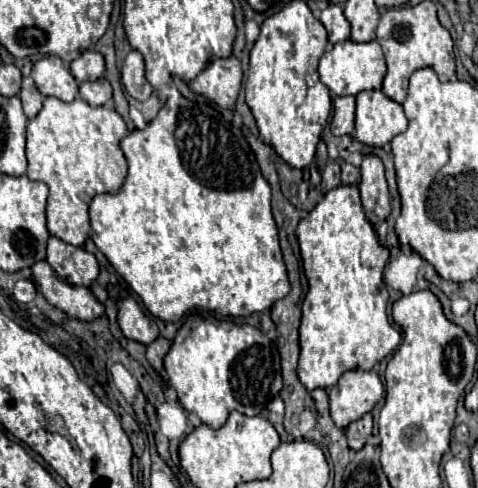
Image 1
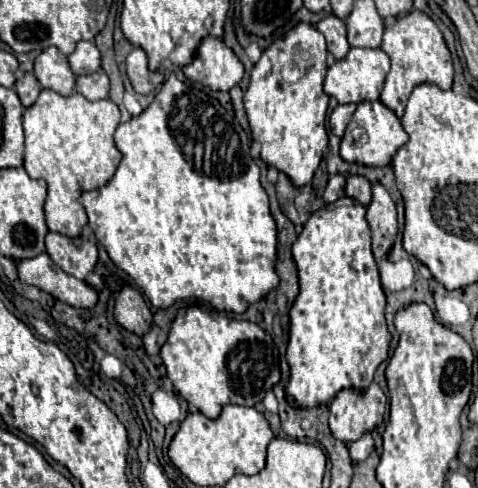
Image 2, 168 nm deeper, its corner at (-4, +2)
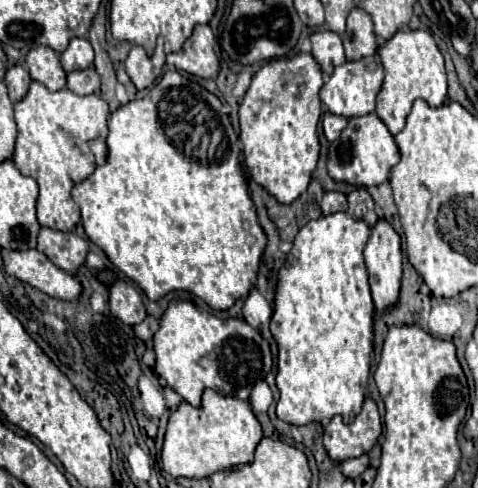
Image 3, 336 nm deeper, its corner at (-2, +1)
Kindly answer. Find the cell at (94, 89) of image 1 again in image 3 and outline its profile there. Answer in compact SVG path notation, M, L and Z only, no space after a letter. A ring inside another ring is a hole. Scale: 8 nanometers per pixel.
M94 67L76 71L76 73L68 73L68 83L66 87L76 93L76 95L90 95L90 93L98 93L100 91L100 75L96 73Z

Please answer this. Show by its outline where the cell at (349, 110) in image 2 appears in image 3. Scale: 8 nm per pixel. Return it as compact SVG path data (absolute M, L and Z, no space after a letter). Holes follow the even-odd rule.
M326 113L324 119L322 119L322 129L324 129L324 135L328 141L334 141L336 137L340 137L342 129L346 127L346 119L344 117L338 117L338 115L332 115L332 113Z

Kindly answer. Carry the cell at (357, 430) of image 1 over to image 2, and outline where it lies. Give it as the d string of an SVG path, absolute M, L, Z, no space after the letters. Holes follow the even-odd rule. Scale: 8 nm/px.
M366 432L366 436L354 440L354 444L348 444L352 462L362 462L362 460L366 460L368 454L372 452L372 448L374 448L374 440L372 440L370 432Z

